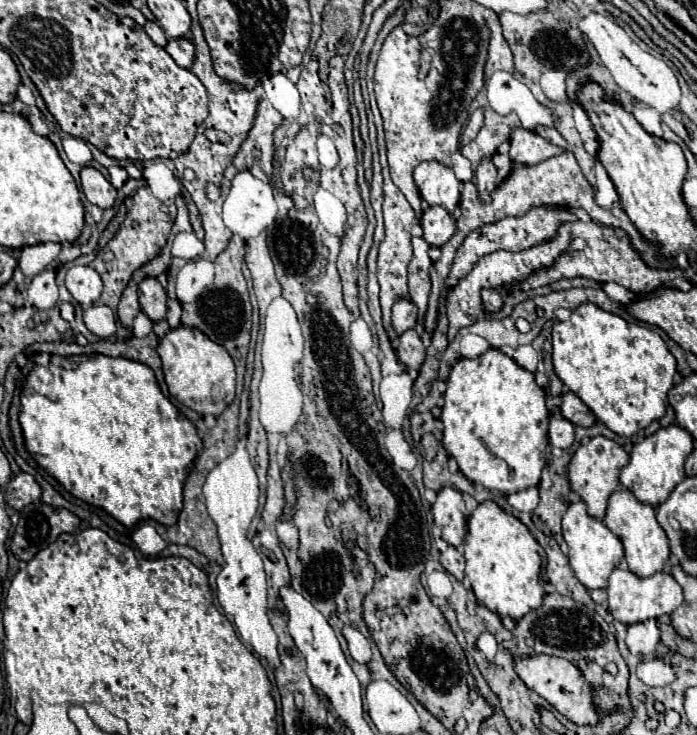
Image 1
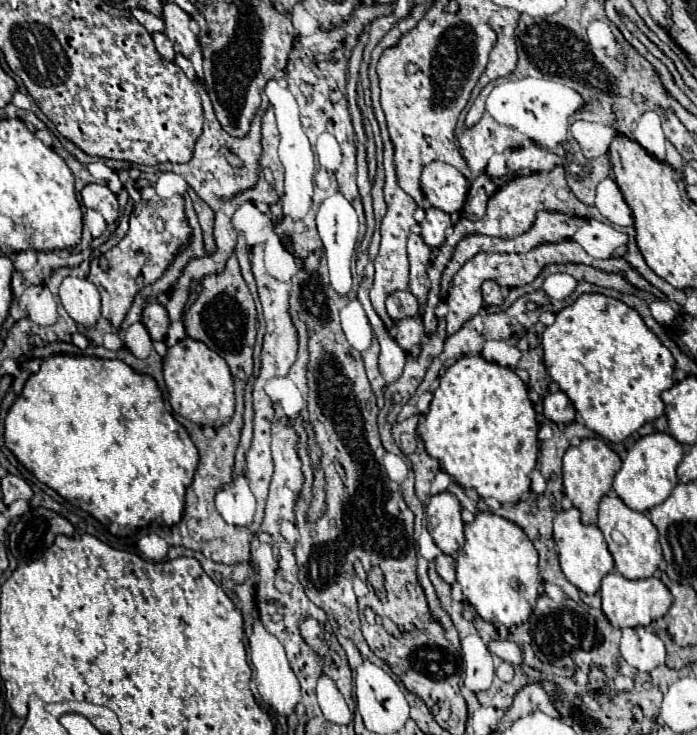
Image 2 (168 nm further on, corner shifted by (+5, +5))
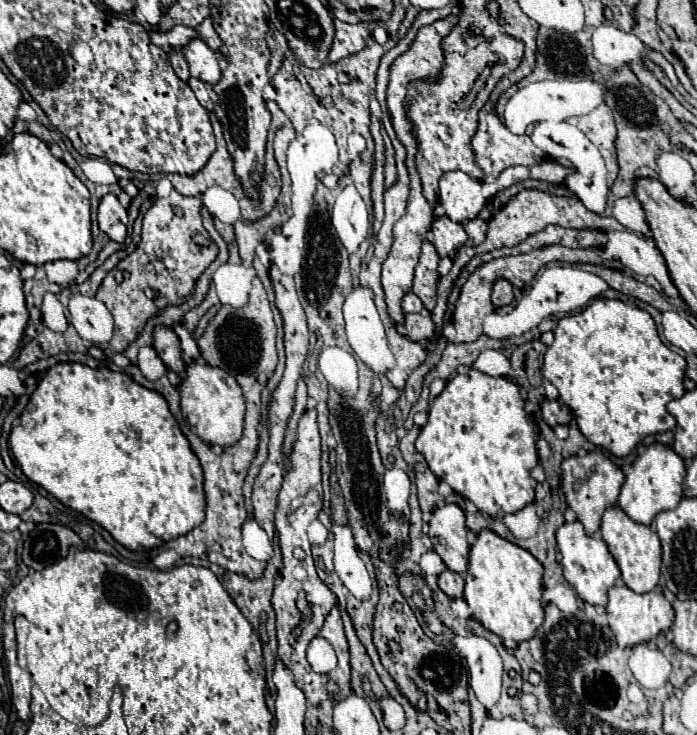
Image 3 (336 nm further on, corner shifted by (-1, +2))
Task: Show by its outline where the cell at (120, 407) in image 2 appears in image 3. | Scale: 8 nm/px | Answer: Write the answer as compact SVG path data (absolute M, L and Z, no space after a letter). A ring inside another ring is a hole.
M58 363L48 369L32 393L20 425L12 429L8 447L22 473L54 495L66 507L104 527L130 551L154 549L204 521L204 477L188 439L180 431L166 399L140 387L130 375L110 369L90 369L80 363Z

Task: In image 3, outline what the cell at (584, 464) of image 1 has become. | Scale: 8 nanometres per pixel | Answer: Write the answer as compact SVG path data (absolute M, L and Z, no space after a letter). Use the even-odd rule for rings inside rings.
M602 451L578 453L562 461L562 491L566 505L576 513L578 521L584 525L588 535L594 535L600 529L600 519L604 509L616 505L622 483L624 483L624 473Z

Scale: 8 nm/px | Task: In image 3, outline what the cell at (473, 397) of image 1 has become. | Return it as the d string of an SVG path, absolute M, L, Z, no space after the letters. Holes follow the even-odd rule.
M472 367L468 373L458 373L448 381L444 391L432 401L428 423L416 439L416 451L424 455L430 471L440 481L446 481L454 493L470 499L478 511L488 513L490 517L504 517L534 503L536 481L530 471L540 461L536 437L538 433L524 411L524 399L520 397L518 385L506 377L490 377Z

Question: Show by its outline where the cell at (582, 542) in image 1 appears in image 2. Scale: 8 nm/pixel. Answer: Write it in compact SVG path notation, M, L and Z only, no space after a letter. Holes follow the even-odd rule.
M568 508L556 514L554 518L554 540L558 546L558 558L562 572L566 578L582 592L594 594L600 590L600 580L614 570L614 558L608 550L608 544L604 540L604 534L598 526L582 524L580 520L580 510L578 508Z

